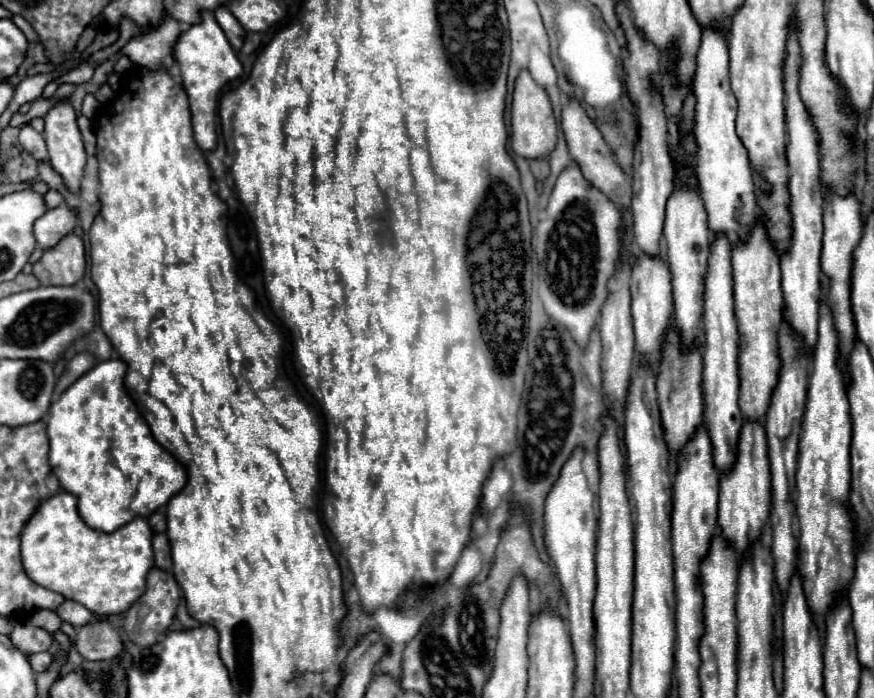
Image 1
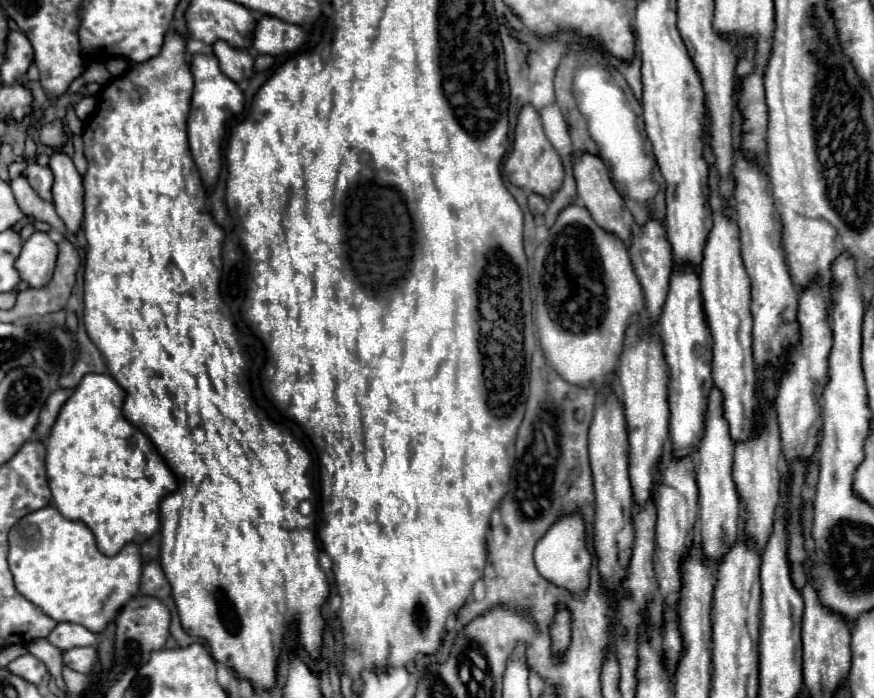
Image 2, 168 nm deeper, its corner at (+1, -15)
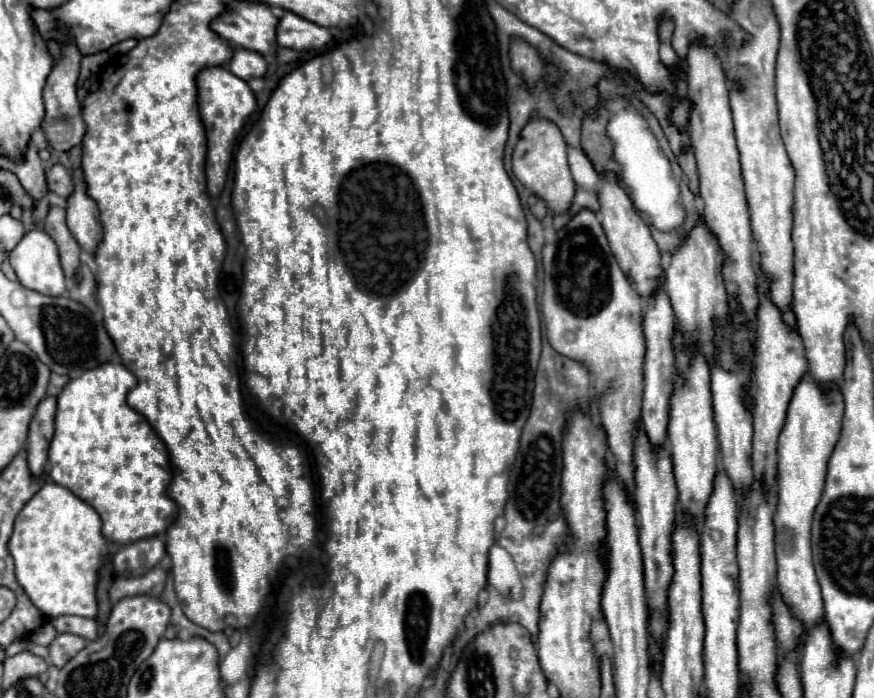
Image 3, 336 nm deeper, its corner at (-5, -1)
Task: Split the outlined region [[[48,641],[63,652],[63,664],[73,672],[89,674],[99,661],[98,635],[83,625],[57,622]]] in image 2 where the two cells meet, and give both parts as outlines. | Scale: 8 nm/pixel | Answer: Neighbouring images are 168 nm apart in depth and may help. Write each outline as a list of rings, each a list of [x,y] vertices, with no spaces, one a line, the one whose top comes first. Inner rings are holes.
[[[57,622],[48,635],[48,641],[63,652],[74,647],[97,646],[98,635],[80,624]]]
[[[97,646],[74,647],[63,651],[63,664],[73,669],[73,672],[89,674],[97,661],[99,661]]]

